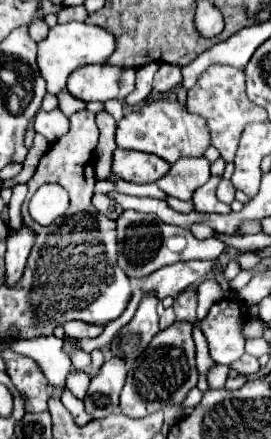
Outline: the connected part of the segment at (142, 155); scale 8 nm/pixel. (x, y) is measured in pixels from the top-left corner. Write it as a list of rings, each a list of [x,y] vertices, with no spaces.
[[[114,150],[112,158],[112,174],[128,180],[128,182],[154,182],[160,176],[164,176],[170,170],[170,164],[166,160],[160,160],[160,156],[152,156],[148,152],[134,152],[134,150]]]

